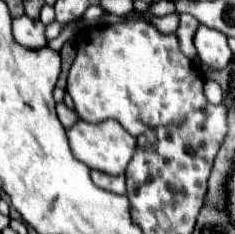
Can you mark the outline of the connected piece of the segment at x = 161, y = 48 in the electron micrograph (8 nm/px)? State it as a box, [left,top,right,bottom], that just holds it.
[68,20,206,136]

